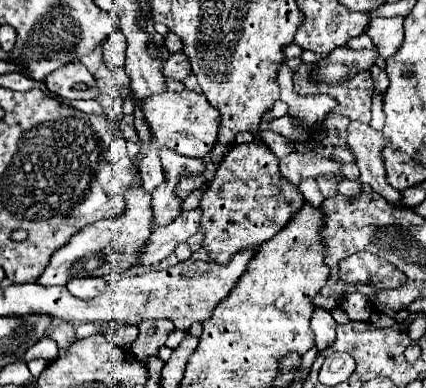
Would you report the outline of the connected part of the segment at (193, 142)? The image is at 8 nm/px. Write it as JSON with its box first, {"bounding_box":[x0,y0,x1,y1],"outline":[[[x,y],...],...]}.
{"bounding_box":[143,89,221,157],"outline":[[[185,89],[183,93],[165,91],[161,95],[153,95],[143,103],[145,121],[149,123],[155,141],[173,149],[179,155],[187,157],[205,157],[217,145],[217,133],[221,125],[221,113],[207,103],[203,93],[193,93]]]}

